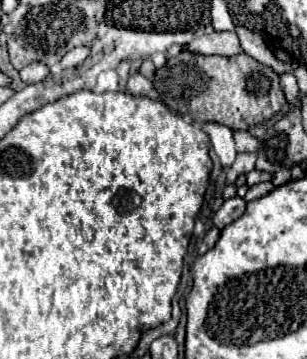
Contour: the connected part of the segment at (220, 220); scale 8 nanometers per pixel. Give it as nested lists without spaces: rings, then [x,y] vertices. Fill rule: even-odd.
[[[235,196],[235,198],[229,198],[229,200],[225,200],[223,202],[223,206],[217,210],[217,214],[213,216],[213,224],[221,230],[221,228],[225,228],[229,222],[233,222],[233,220],[237,220],[243,212],[245,212],[245,200],[243,198],[239,198],[239,196]]]

